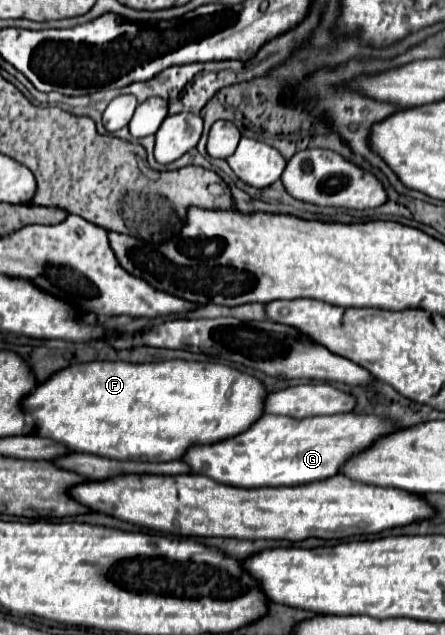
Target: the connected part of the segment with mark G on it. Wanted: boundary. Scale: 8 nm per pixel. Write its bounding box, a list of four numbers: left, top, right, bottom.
[181,414,397,486]

